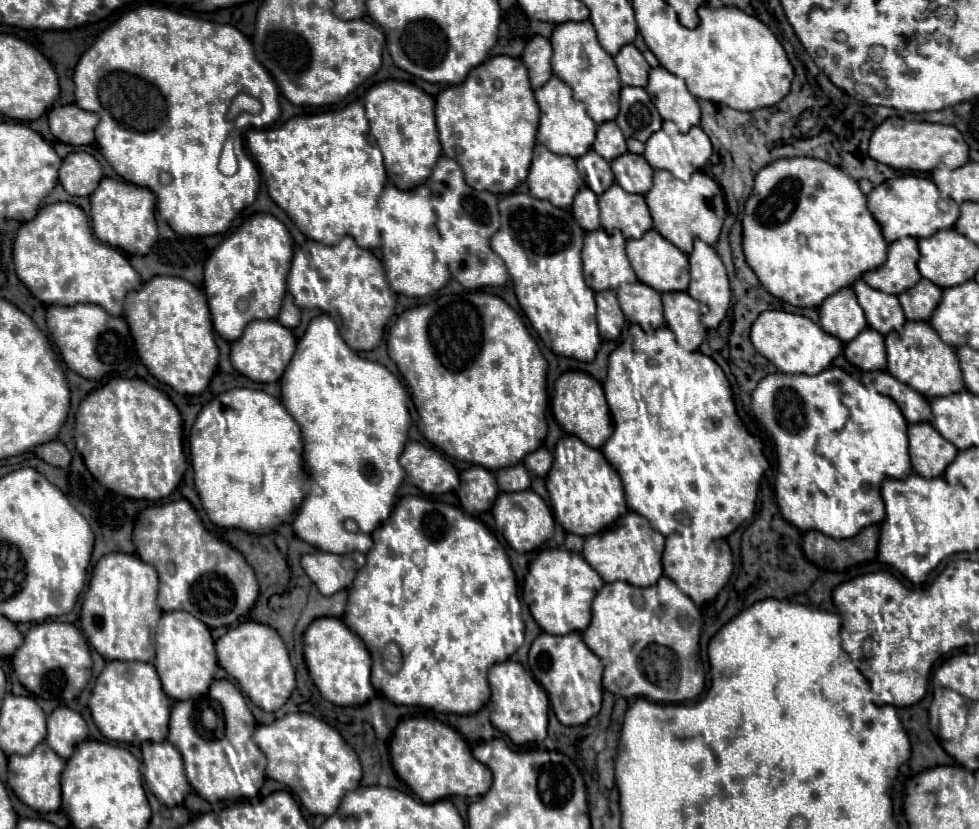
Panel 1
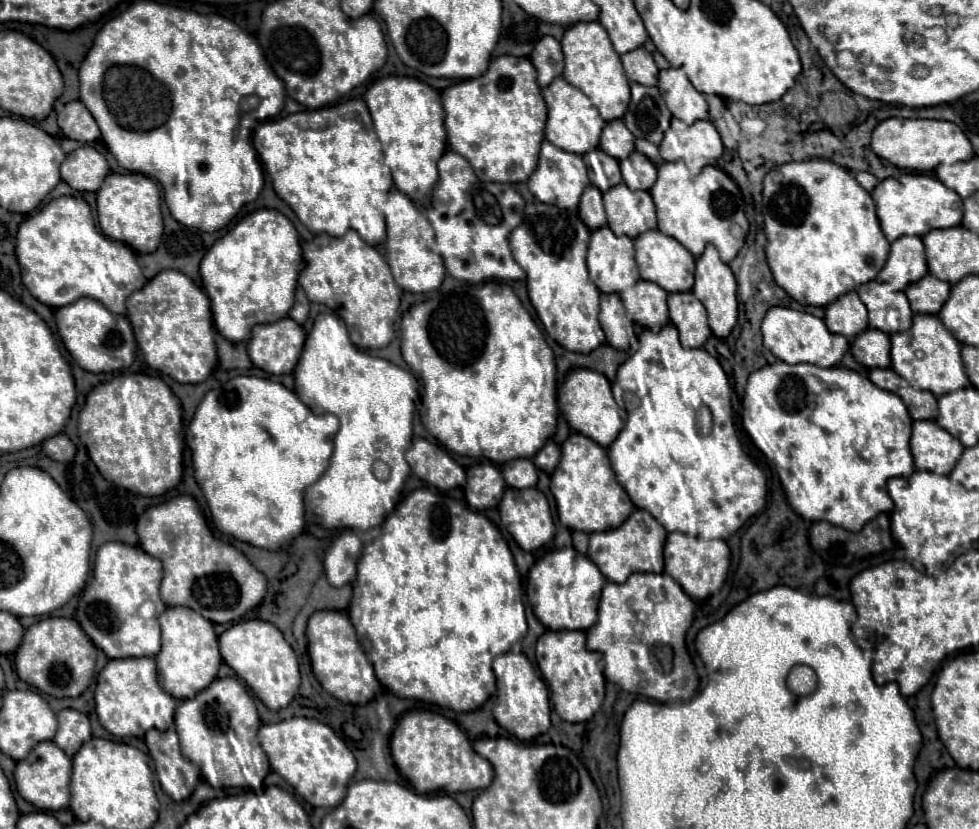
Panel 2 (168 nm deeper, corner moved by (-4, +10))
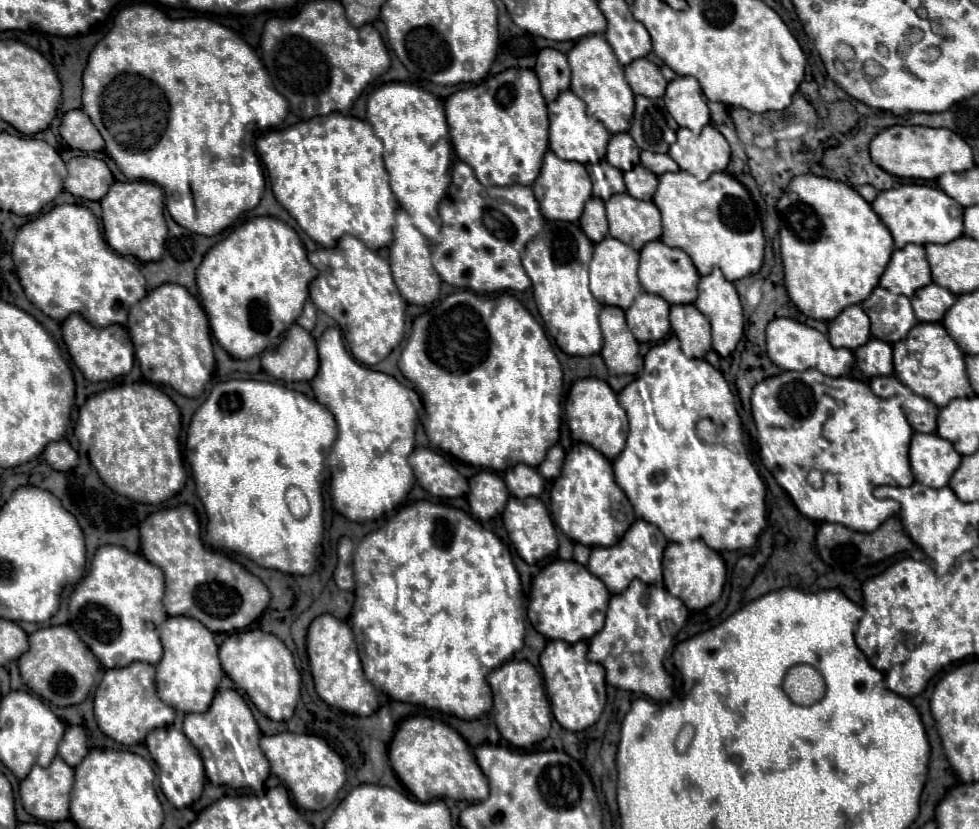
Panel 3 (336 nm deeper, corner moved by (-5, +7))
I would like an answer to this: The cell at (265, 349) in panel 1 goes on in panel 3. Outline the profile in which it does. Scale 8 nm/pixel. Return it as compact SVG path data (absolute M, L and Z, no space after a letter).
M293 324L285 334L285 340L275 352L265 352L261 356L261 366L267 374L285 382L301 382L313 380L319 368L319 356L313 336Z

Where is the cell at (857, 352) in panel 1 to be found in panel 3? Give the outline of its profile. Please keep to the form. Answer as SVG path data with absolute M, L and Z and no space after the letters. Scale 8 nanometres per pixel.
M871 338L867 344L855 350L857 368L867 376L891 376L893 374L893 348L883 340Z

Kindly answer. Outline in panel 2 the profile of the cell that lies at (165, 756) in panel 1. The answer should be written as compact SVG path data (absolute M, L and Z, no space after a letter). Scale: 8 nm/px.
M150 729L146 733L146 745L162 789L174 801L188 799L200 781L200 769L182 757L176 731Z

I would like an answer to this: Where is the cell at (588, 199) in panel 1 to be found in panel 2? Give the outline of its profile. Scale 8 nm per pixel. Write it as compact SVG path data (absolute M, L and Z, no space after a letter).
M588 187L582 193L580 199L580 219L594 231L606 225L606 213L604 213L604 203L602 203L602 193L596 187Z

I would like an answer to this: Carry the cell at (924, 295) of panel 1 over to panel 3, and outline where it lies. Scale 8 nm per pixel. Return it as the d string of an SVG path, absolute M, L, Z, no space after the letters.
M929 284L917 290L911 298L913 310L921 322L941 322L945 312L953 306L953 302L955 296L937 284Z

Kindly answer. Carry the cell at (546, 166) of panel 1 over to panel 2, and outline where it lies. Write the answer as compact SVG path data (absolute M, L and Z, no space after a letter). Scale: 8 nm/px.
M542 141L538 167L532 173L532 177L528 179L528 189L532 191L532 195L538 201L548 203L548 205L556 205L556 207L562 207L562 209L574 209L574 207L578 207L580 195L588 185L590 185L588 169L586 169L580 155L568 153L564 149L558 149L550 141Z

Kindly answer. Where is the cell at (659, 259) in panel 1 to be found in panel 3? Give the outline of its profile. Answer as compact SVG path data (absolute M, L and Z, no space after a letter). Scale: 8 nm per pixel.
M661 240L645 244L641 250L641 260L639 260L639 282L645 292L653 292L669 304L693 304L697 298L697 284L699 284L699 272L693 266L691 258L679 250L679 248L669 248Z

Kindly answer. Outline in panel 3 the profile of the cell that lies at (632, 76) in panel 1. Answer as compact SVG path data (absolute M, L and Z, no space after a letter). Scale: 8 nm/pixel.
M645 58L631 62L625 68L625 78L627 78L633 94L641 94L641 96L649 96L649 98L661 98L667 88L667 80L663 78L661 70Z

